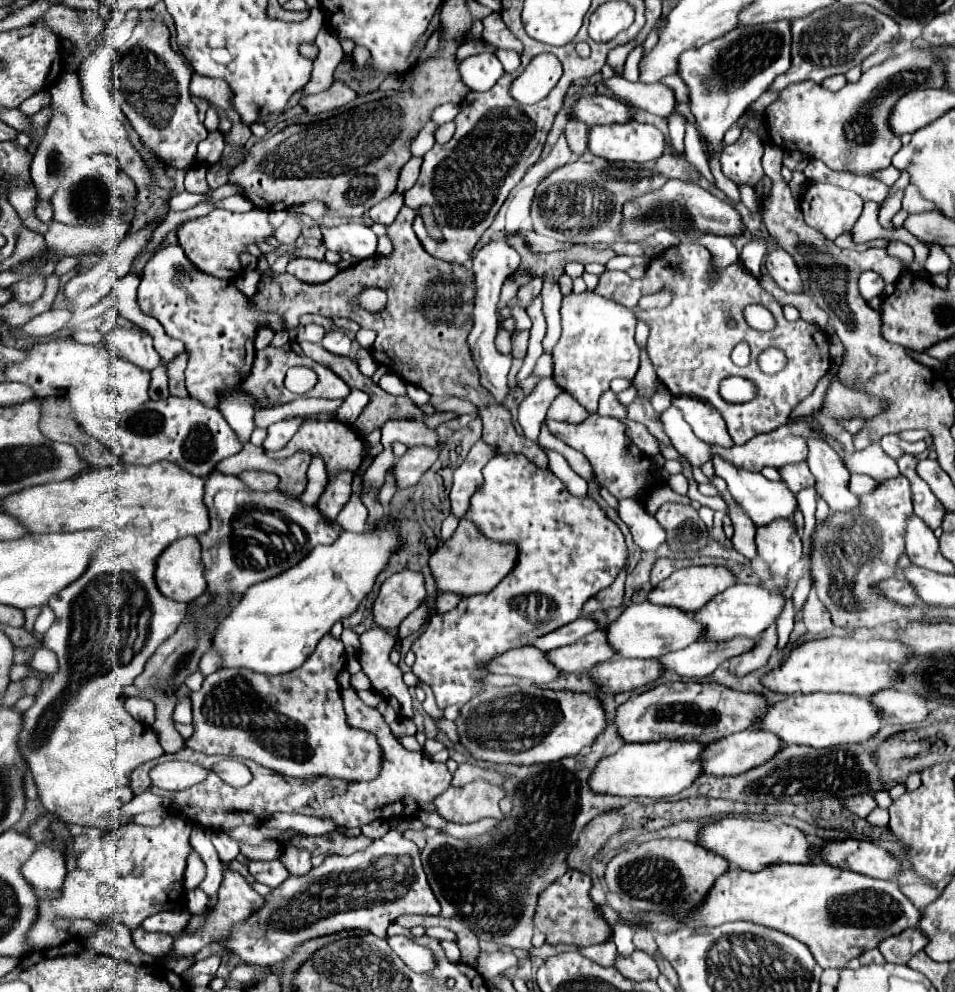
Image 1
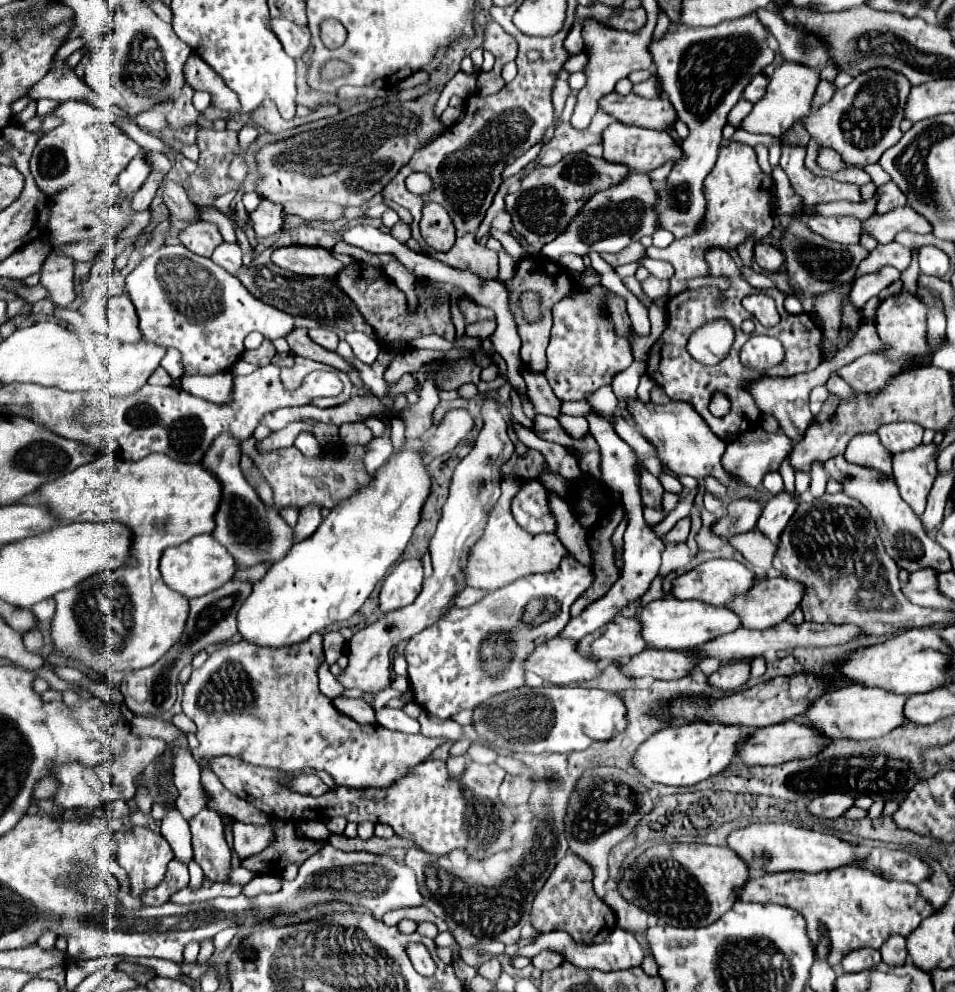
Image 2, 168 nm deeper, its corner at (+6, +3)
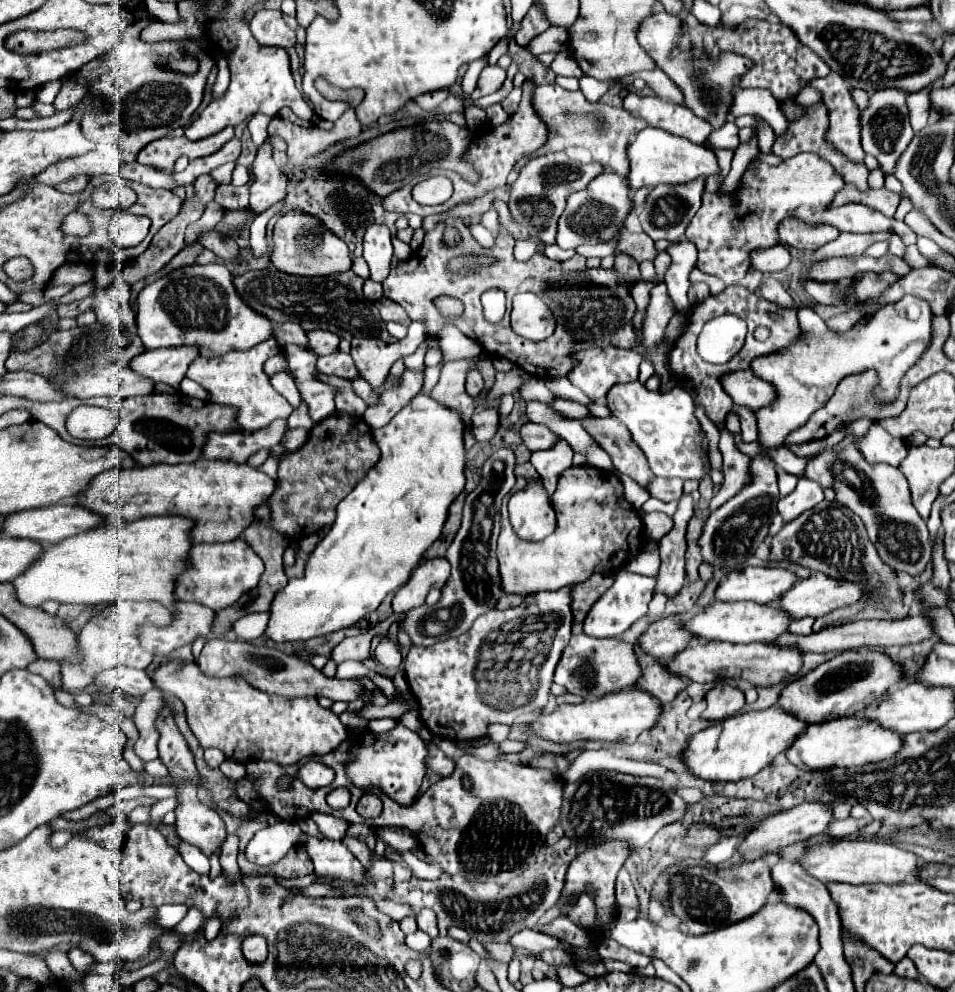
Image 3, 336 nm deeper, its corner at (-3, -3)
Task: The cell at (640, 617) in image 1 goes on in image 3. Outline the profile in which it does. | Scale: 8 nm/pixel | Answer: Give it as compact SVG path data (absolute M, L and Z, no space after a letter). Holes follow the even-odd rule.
M714 602L706 606L704 612L694 614L686 620L686 628L706 640L726 640L726 642L772 642L784 630L792 618L784 614L776 604L756 604L756 602Z

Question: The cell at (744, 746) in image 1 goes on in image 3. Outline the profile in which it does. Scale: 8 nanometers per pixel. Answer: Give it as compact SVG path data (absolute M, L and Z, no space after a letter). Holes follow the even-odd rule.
M848 716L848 718L834 718L822 724L810 724L800 738L786 750L786 758L798 766L800 770L824 770L824 768L854 768L872 762L882 762L892 758L902 750L902 734L896 730L886 730L878 722L872 722L864 716Z

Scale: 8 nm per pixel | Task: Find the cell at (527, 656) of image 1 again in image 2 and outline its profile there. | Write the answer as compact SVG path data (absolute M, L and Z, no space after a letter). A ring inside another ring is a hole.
M553 638L539 644L525 660L523 668L535 672L545 682L565 686L581 680L591 680L599 674L595 660L581 656L575 650L577 642L567 638Z

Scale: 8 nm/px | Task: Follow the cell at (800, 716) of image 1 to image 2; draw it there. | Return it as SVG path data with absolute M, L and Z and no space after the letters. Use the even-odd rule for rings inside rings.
M851 684L851 686L841 686L835 690L825 692L819 696L819 700L811 702L811 708L803 712L805 724L811 724L823 732L823 736L837 740L871 740L889 734L897 726L905 724L903 716L903 704L907 696L891 694L881 688L865 688L861 684Z

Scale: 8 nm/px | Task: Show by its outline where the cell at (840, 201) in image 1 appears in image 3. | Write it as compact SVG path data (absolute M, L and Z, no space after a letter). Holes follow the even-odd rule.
M820 100L820 102L812 104L812 106L808 106L804 116L800 116L798 120L788 122L788 130L782 136L776 136L776 140L772 144L772 152L776 156L780 156L780 158L792 158L792 156L796 156L800 152L814 152L820 158L828 160L836 170L840 170L846 184L856 184L860 190L864 190L868 186L868 182L866 182L868 168L864 164L856 164L856 162L848 160L844 154L840 154L840 150L836 150L836 146L826 140L826 134L828 134L828 110L826 110L824 102Z

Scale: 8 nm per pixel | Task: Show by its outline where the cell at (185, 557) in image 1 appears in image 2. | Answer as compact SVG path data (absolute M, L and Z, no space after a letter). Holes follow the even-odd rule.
M199 534L179 546L167 548L161 556L159 570L161 570L165 584L171 590L175 590L187 598L197 598L197 596L205 596L207 592L211 592L211 590L223 586L227 580L231 580L231 576L235 572L235 560L211 534Z

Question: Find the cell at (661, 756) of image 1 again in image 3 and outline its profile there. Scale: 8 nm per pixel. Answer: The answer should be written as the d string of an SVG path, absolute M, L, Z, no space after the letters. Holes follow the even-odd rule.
M782 706L736 714L726 720L714 722L710 728L692 736L684 750L684 762L690 766L694 776L712 782L736 782L742 778L750 778L766 768L778 754L788 750L788 746L792 746L794 738L798 738L806 730L806 726L808 724L804 720L800 720L792 712L782 710Z

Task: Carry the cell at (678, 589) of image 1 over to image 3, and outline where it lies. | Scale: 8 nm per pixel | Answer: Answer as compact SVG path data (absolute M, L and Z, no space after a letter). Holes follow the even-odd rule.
M744 568L728 574L716 590L716 600L752 600L768 604L796 584L796 574L784 568Z

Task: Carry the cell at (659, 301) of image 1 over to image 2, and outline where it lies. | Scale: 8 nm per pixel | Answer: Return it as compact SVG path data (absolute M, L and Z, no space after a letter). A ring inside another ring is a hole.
M581 286L575 290L575 296L567 296L553 306L553 328L547 348L547 362L545 378L551 384L555 396L565 402L587 400L587 396L597 388L611 384L615 372L629 368L633 362L631 346L627 338L621 338L615 332L605 286ZM555 340L569 342L555 344Z

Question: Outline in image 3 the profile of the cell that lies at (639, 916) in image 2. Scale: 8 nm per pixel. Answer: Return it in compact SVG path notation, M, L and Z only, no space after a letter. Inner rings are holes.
M622 868L616 878L616 902L618 906L638 908L638 898L636 898L636 892L634 892L634 886L632 886L632 880L626 868Z

